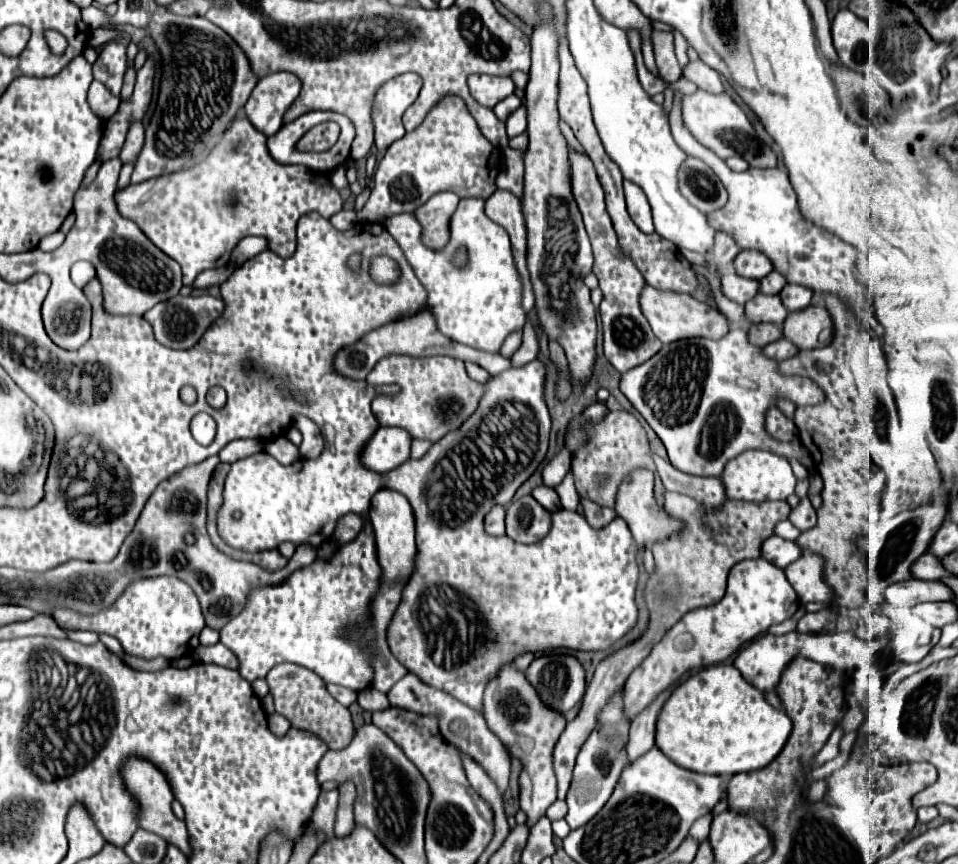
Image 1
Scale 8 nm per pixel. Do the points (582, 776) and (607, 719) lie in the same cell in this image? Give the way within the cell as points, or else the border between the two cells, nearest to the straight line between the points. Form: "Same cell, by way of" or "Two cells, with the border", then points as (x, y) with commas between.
Same cell, by way of (586, 760), (595, 748)

